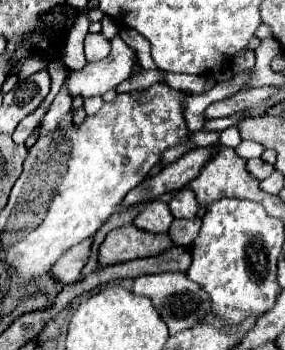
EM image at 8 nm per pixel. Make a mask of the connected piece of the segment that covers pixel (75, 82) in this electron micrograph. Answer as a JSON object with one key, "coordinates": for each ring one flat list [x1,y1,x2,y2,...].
{"coordinates":[[113,37,109,57,97,63,87,63,83,71,71,71,67,89,73,97,103,95,133,75,133,61,137,61,137,53,129,49,121,37]]}

